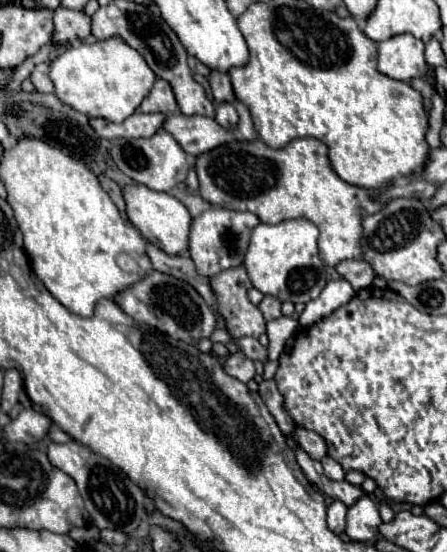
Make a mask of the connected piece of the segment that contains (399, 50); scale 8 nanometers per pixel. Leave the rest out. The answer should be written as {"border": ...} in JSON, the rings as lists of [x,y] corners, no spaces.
{"border":[[[395,35],[379,43],[379,71],[391,79],[407,81],[429,77],[429,65],[423,57],[423,41],[405,35]]]}

